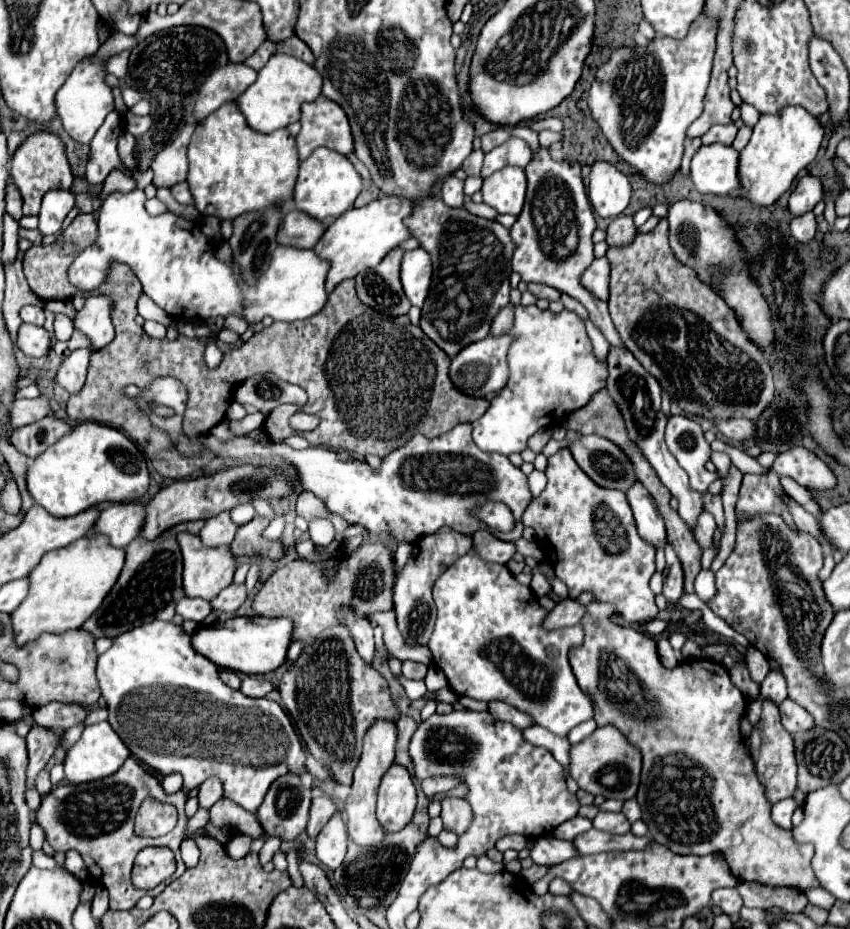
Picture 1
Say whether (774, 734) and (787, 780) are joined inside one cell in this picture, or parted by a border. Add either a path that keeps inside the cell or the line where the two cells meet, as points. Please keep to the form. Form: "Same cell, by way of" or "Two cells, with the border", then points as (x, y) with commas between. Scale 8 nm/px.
Same cell, by way of (791, 771)

